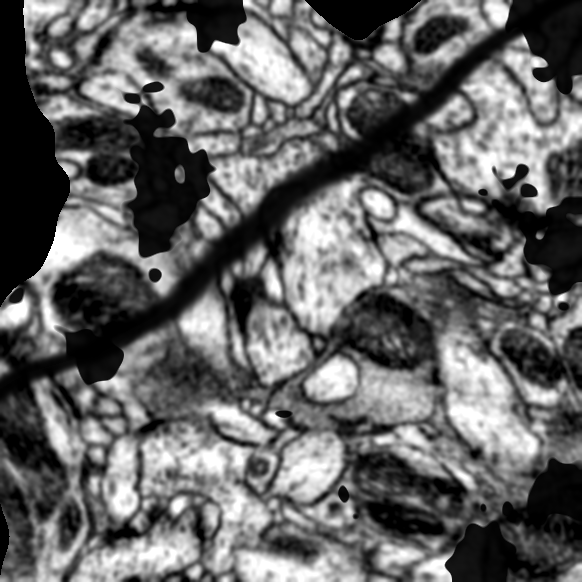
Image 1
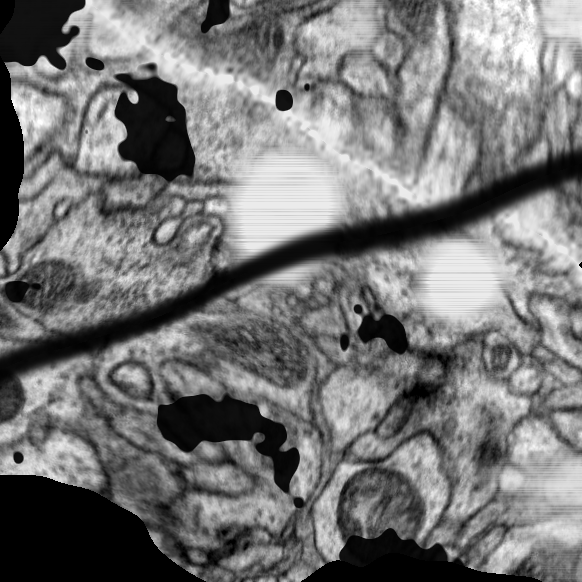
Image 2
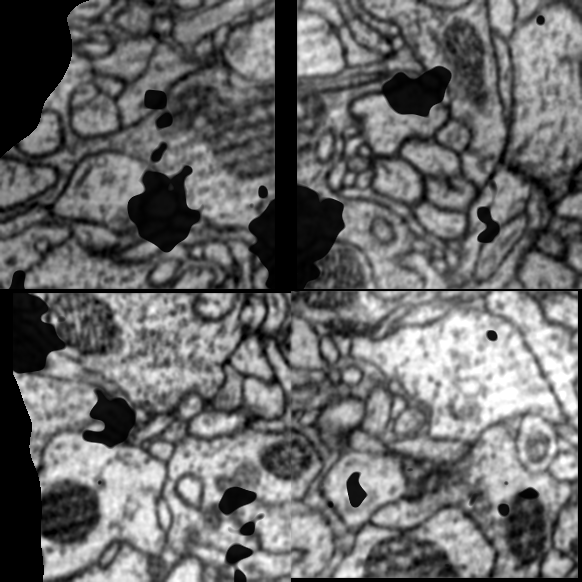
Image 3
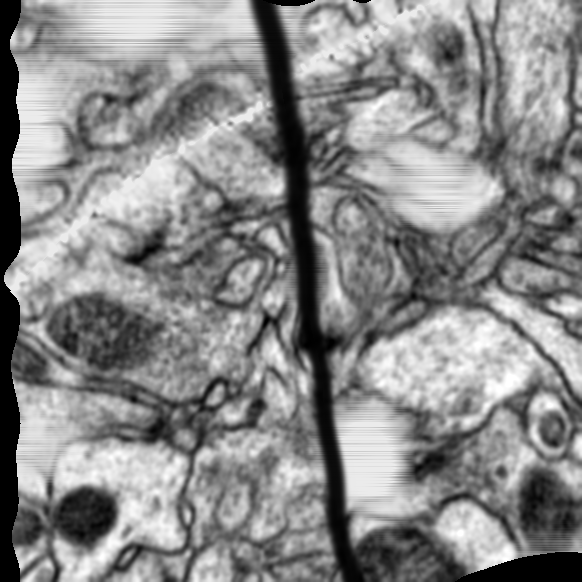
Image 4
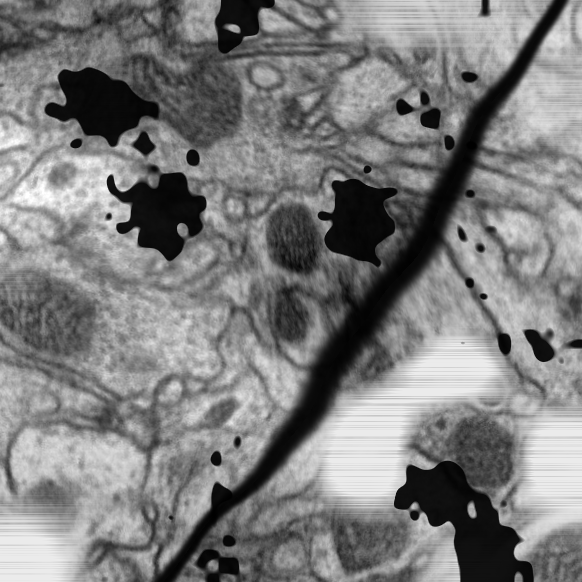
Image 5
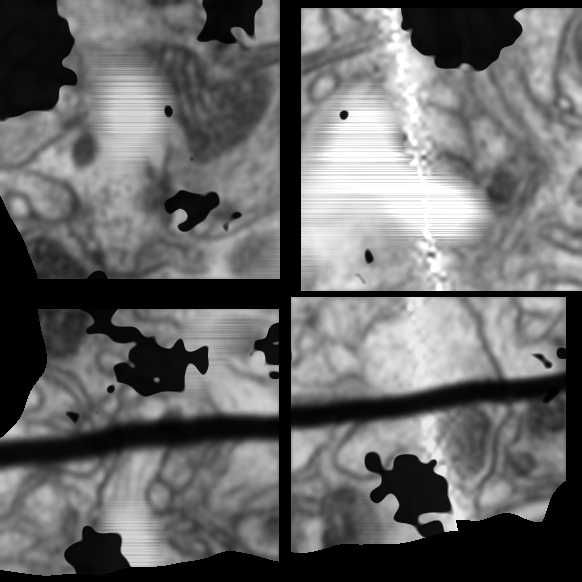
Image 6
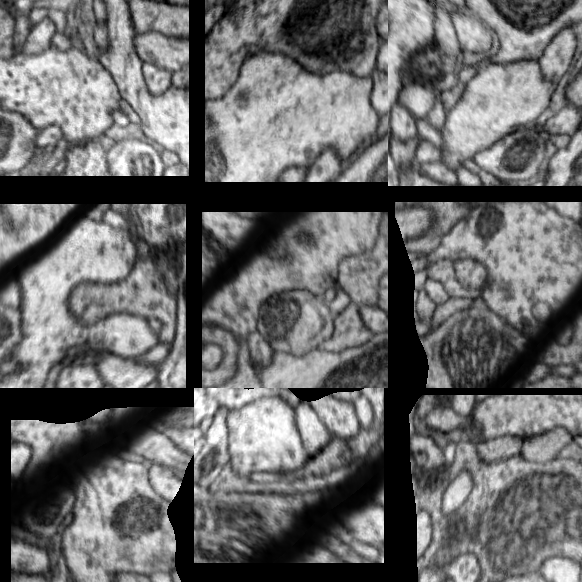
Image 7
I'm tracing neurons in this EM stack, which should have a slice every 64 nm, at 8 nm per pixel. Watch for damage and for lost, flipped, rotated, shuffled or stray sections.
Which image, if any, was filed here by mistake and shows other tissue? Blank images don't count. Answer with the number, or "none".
1

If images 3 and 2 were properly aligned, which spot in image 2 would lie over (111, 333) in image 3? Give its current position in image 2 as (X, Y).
(78, 295)

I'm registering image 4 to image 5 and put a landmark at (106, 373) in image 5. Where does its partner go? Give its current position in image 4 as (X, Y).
(167, 383)

